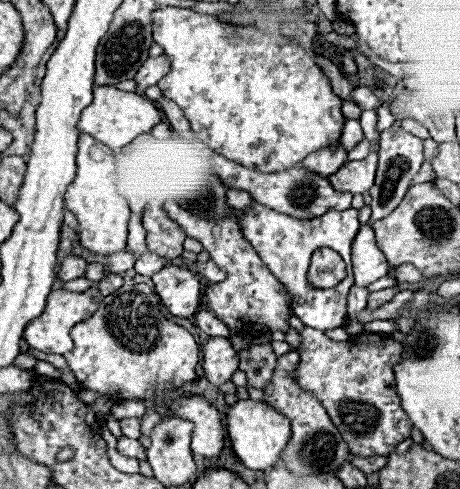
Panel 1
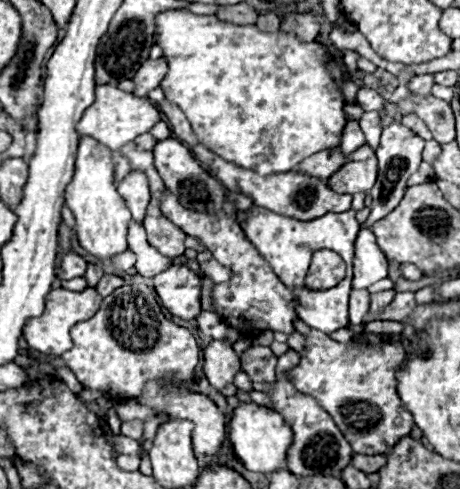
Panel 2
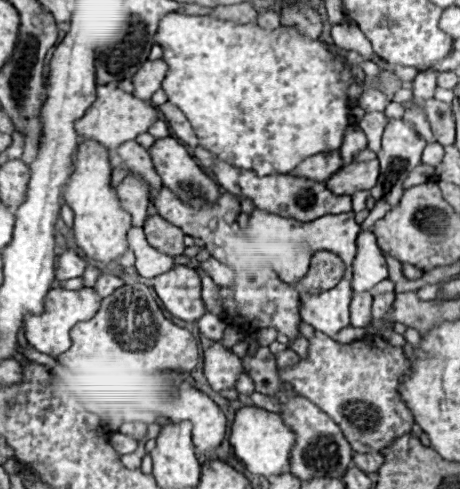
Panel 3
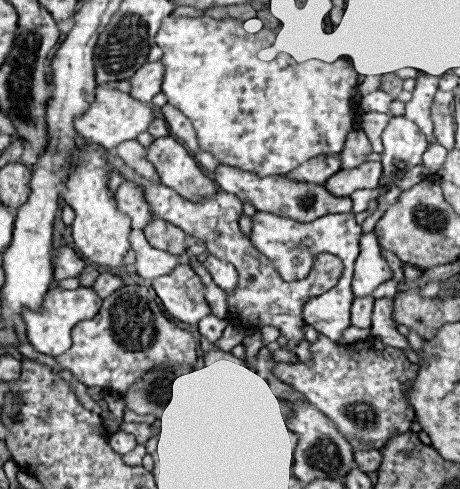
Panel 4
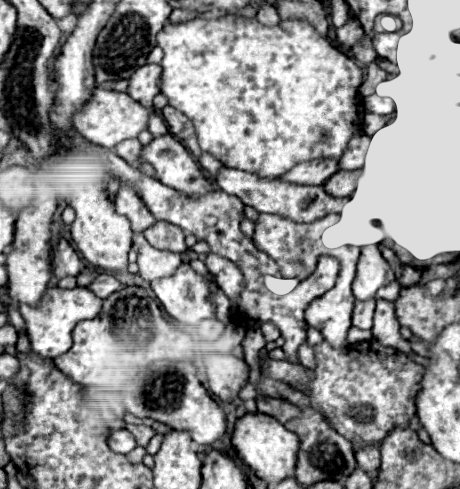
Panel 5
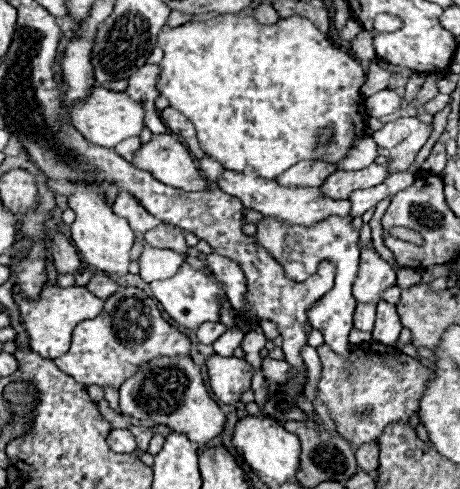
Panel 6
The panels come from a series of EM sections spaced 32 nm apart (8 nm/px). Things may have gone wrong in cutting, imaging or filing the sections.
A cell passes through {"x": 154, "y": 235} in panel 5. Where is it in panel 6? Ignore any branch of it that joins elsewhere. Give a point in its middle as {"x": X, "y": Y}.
{"x": 166, "y": 236}

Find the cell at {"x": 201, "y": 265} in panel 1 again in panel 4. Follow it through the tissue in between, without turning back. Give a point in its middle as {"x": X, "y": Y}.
{"x": 226, "y": 275}

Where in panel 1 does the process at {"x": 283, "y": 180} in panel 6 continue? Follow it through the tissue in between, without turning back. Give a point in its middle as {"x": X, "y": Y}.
{"x": 325, "y": 162}

